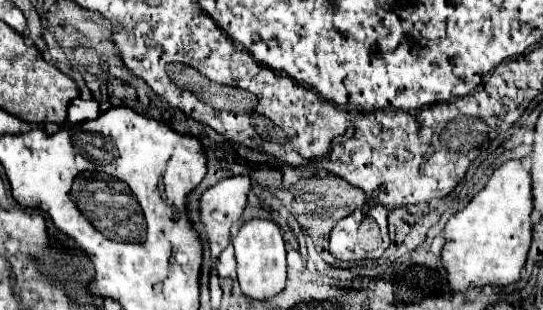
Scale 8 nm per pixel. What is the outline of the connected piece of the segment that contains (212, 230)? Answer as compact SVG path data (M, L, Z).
M237 175L219 181L201 197L201 219L209 237L213 263L217 261L219 253L229 245L229 229L235 221L241 219L247 205L249 189L251 179Z

